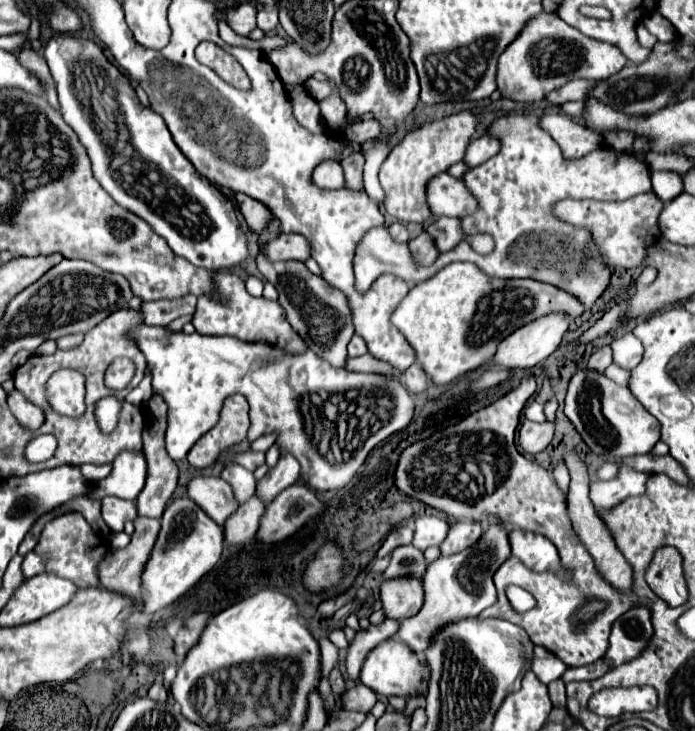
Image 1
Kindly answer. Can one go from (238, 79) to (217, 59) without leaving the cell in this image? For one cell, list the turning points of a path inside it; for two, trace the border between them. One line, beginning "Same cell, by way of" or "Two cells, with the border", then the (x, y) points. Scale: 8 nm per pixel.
Same cell, by way of (225, 68)

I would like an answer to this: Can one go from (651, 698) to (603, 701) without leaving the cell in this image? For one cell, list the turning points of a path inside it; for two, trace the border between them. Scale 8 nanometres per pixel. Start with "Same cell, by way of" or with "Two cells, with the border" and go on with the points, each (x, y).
Same cell, by way of (626, 699)

